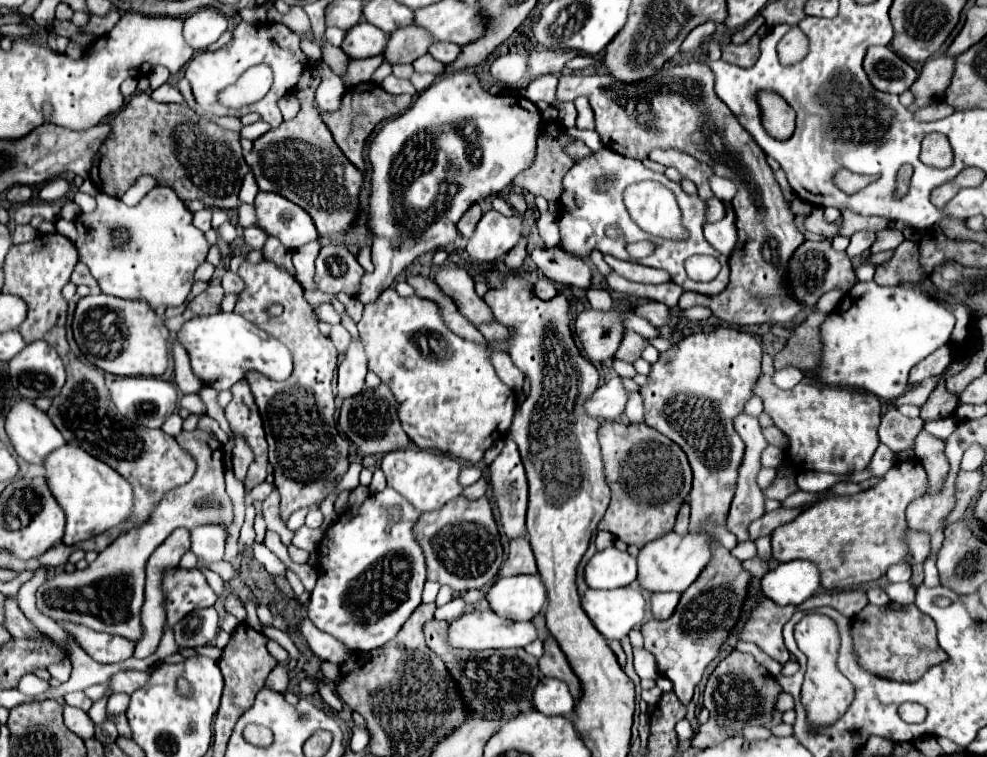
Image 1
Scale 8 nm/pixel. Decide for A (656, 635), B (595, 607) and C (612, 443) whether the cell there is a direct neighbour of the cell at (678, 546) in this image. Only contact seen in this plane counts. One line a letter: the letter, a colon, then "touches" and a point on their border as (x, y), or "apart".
A: touches (707, 562)
B: touches (640, 587)
C: touches (656, 538)

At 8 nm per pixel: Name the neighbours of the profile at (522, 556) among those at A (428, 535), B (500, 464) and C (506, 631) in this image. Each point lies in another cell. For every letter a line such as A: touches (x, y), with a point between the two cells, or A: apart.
A: touches (500, 567)
B: touches (518, 537)
C: apart

